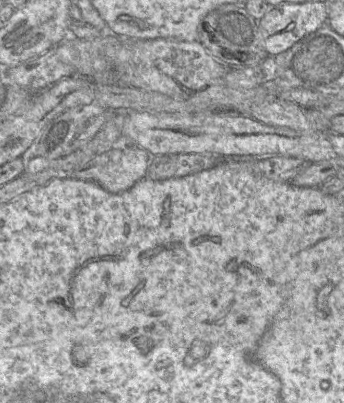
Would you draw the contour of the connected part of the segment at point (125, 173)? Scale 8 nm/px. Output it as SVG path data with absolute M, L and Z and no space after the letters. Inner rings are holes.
M122 144L122 153L116 162L109 162L93 181L110 193L121 193L146 177L151 155L133 144Z

